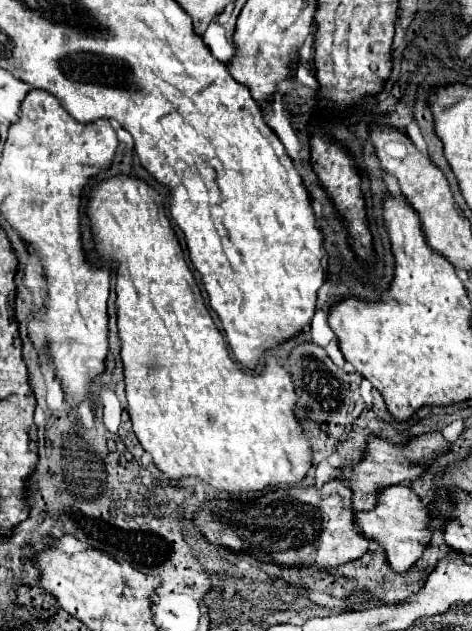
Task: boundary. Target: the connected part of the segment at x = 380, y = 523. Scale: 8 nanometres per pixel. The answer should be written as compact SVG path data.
M395 485L381 489L377 497L377 507L373 511L359 511L355 513L355 525L367 535L367 539L377 541L387 551L387 561L393 571L407 571L413 567L425 547L431 545L431 517L435 513L417 497L417 493L409 485Z

